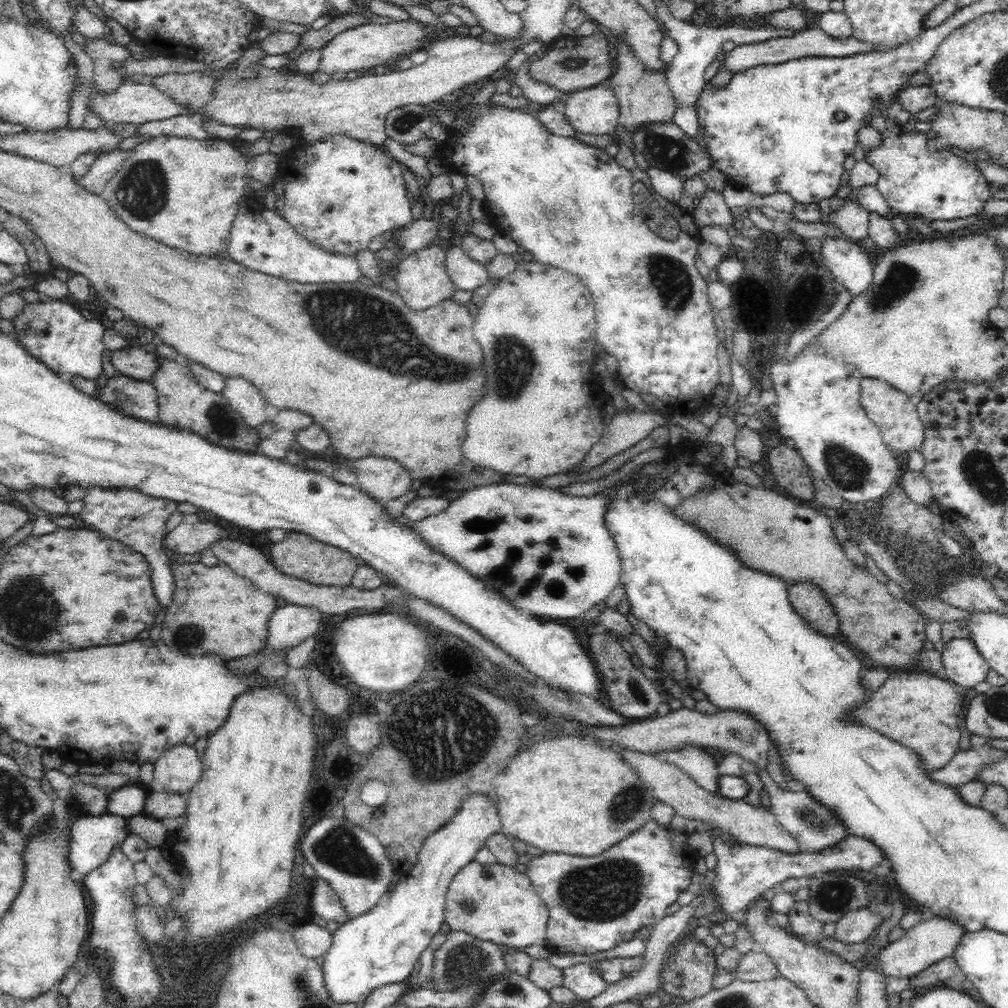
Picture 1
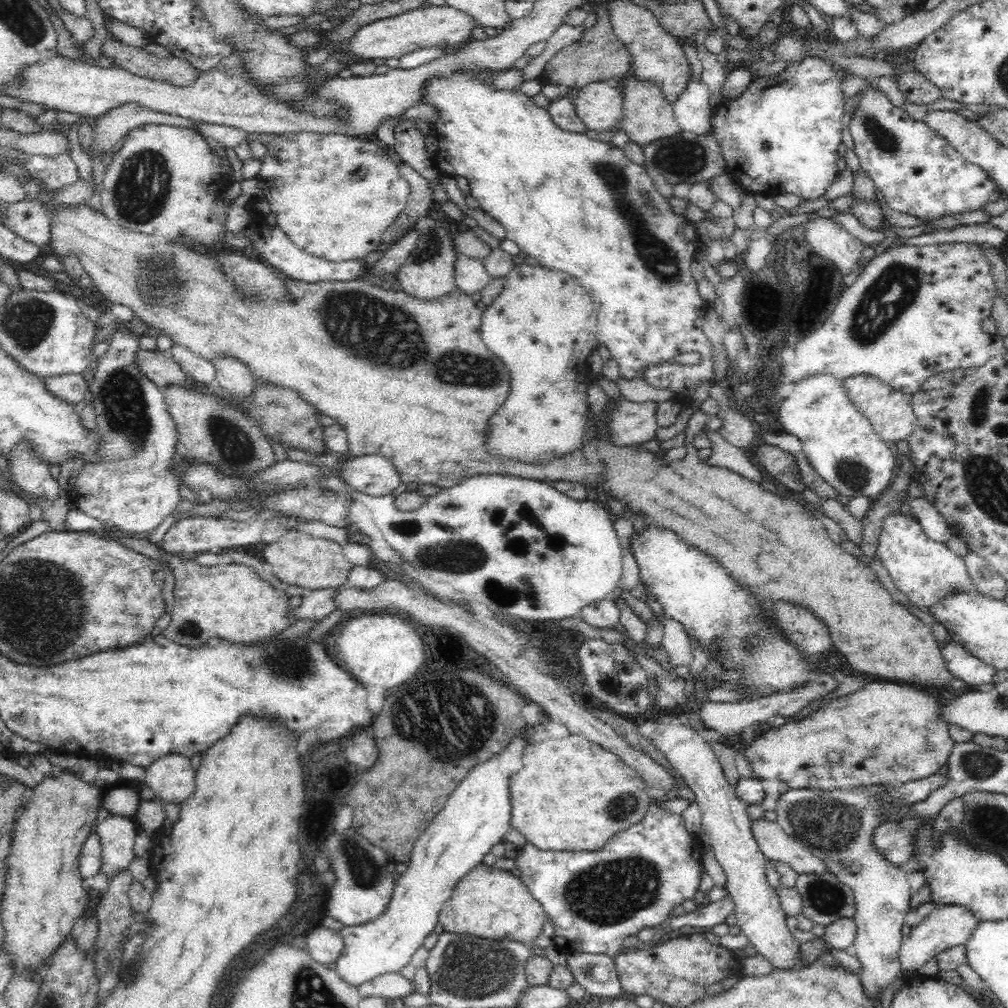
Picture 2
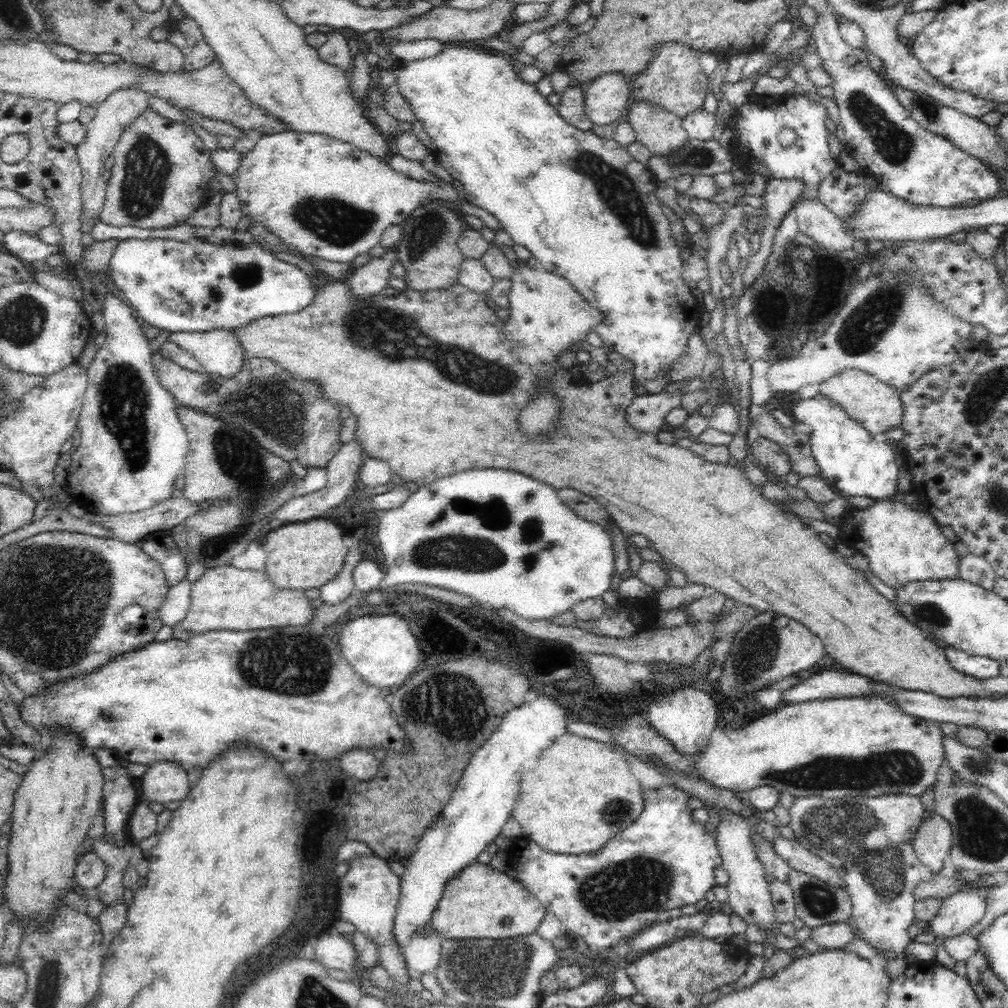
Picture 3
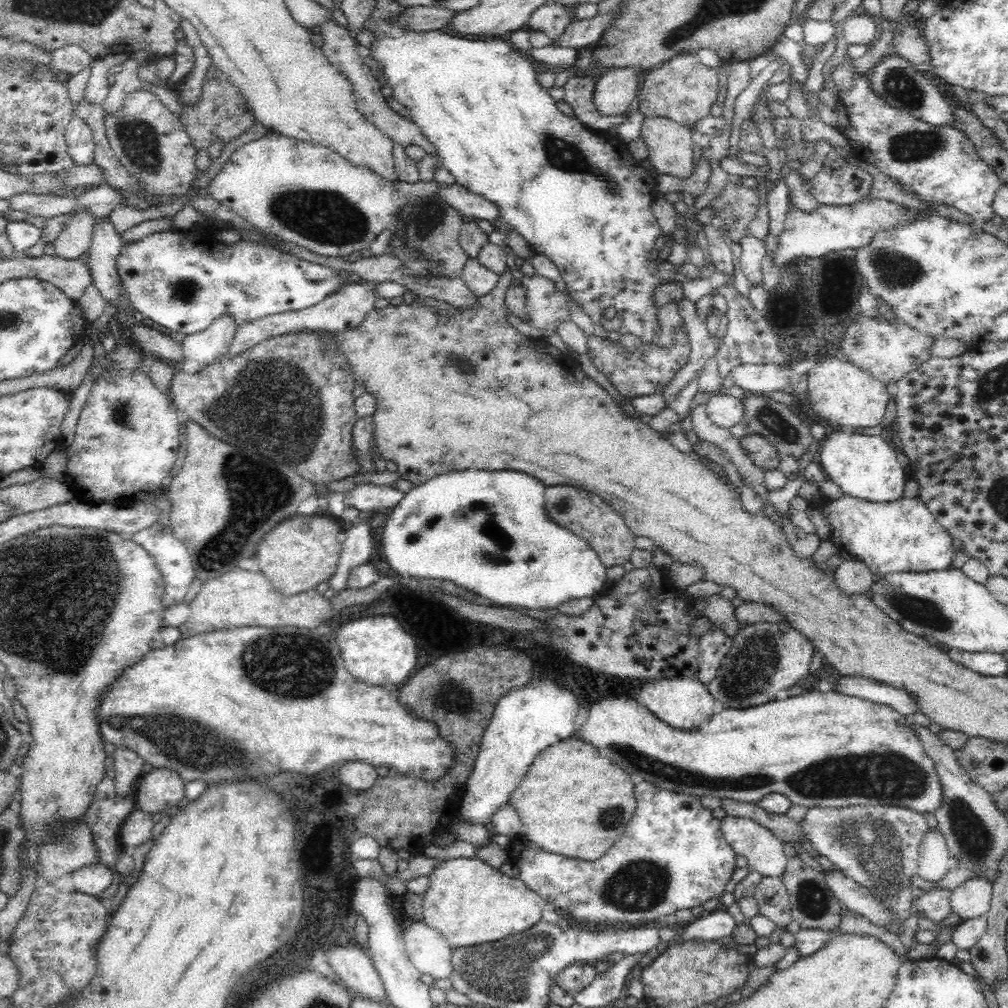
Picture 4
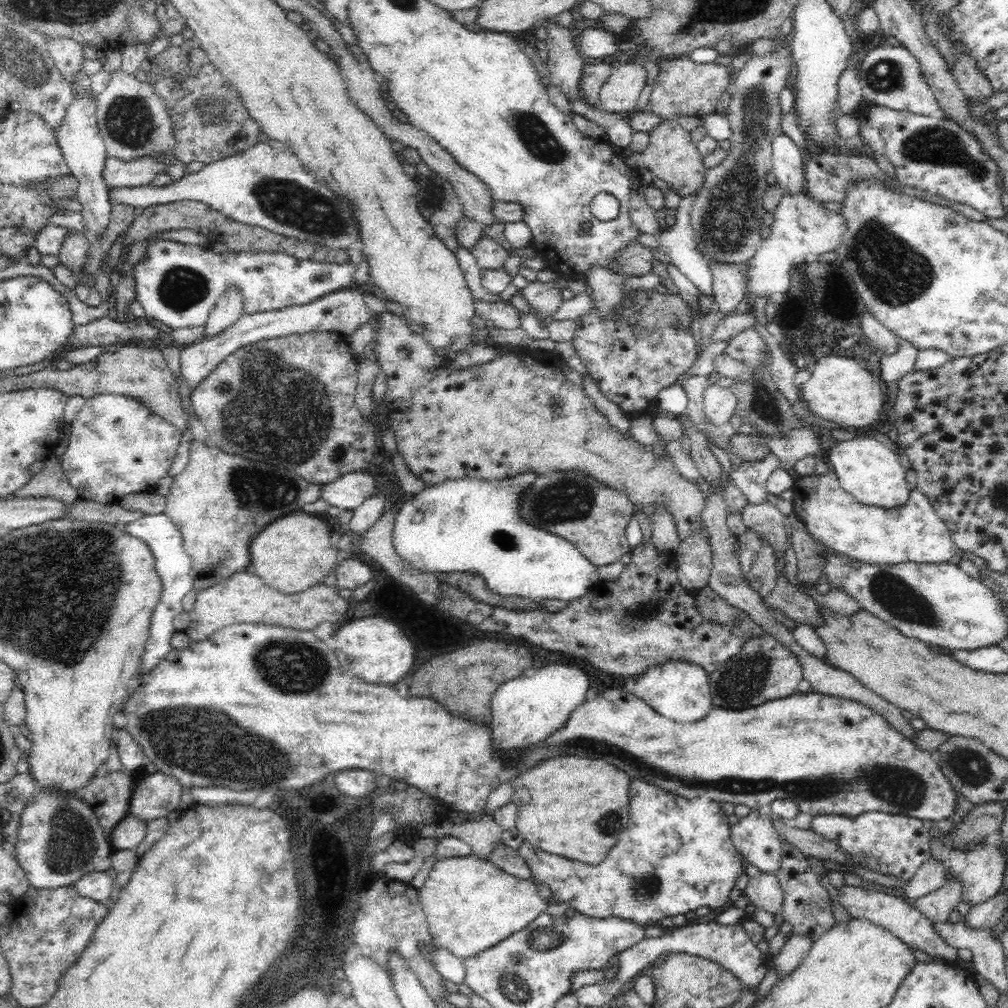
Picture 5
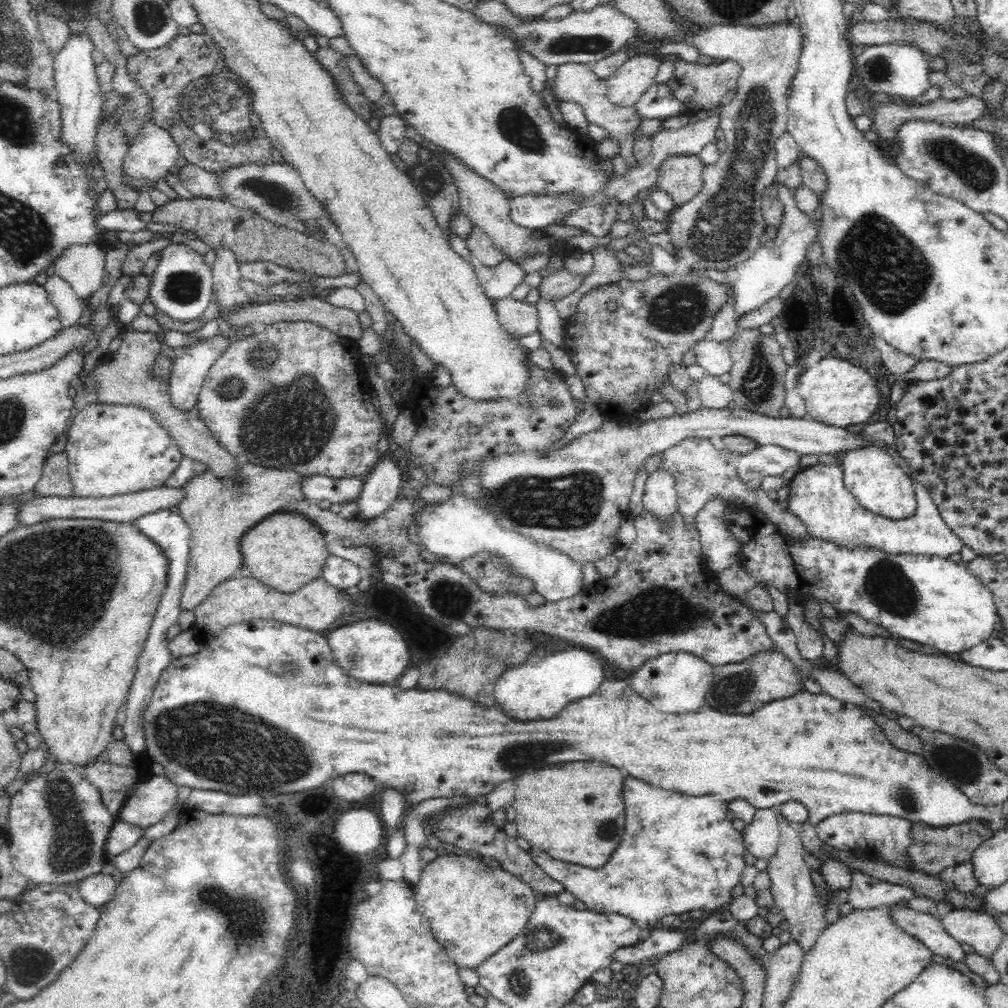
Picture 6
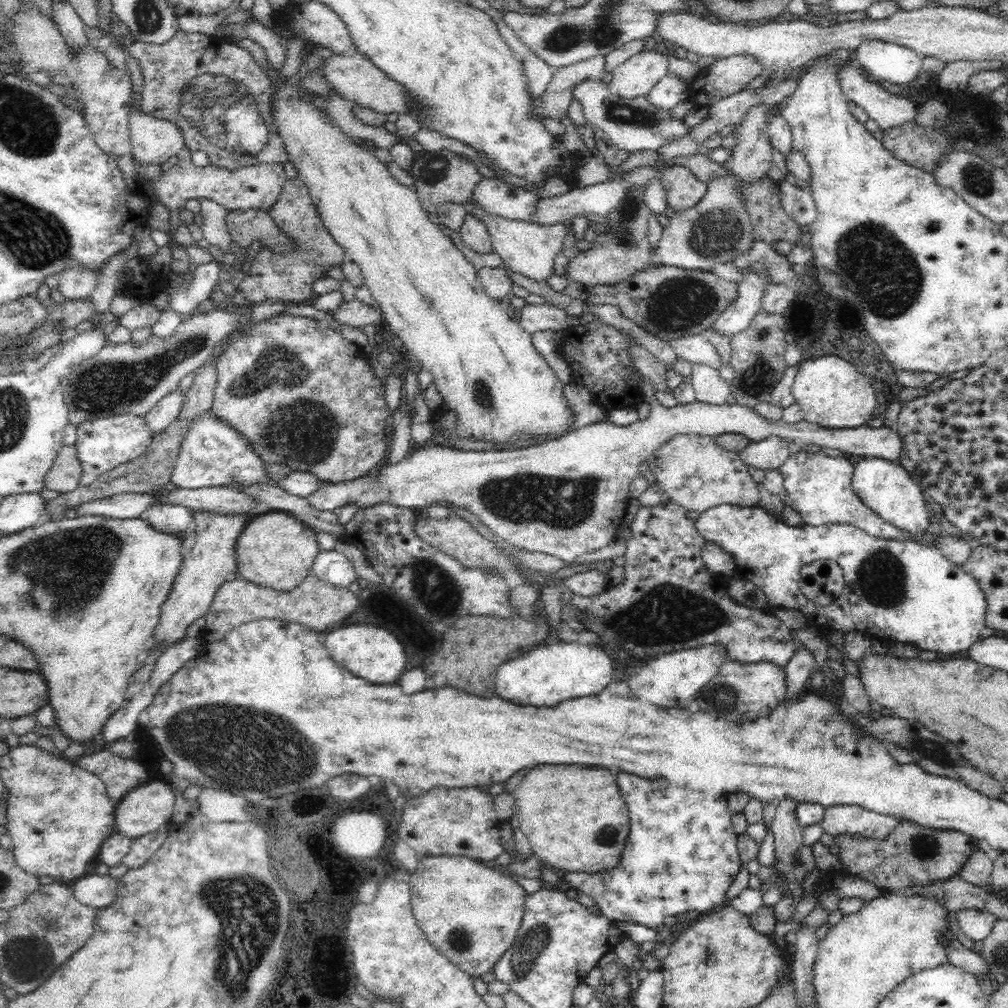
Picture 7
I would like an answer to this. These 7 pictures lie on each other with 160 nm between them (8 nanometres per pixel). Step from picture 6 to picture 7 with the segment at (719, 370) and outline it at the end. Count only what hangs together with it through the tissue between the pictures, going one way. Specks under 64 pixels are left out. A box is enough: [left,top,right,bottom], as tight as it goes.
[669,335,724,369]

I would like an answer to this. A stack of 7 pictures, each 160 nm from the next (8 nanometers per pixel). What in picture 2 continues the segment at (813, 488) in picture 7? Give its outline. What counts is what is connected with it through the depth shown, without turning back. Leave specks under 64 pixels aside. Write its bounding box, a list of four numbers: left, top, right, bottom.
[878,515,978,607]

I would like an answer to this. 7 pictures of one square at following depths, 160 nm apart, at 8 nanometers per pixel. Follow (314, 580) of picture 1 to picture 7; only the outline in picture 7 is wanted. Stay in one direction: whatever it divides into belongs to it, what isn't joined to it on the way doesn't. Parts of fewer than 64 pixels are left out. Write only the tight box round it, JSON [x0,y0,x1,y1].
[236,511,321,591]

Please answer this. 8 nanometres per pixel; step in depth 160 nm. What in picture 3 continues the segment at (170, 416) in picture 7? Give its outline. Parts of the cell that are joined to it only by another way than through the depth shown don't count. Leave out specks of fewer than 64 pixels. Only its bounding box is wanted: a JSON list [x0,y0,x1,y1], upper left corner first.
[347,250,399,296]

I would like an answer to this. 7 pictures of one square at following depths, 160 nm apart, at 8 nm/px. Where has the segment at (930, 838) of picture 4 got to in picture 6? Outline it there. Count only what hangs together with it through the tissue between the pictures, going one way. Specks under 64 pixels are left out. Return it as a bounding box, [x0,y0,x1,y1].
[850,871,918,910]

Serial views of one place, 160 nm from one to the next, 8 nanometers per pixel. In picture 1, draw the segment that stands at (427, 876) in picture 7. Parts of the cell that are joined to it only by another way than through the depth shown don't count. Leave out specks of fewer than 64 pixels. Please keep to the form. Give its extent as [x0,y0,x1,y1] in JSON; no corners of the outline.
[444,860,549,950]

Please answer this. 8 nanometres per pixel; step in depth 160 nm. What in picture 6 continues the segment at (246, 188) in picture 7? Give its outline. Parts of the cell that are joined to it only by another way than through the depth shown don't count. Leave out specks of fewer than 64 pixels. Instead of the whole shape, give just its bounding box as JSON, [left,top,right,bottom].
[176,163,222,199]

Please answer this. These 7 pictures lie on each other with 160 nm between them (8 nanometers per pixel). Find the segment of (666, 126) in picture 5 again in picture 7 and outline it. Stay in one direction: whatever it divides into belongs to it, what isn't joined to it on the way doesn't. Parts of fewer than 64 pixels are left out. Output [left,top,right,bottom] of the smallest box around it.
[658,164,707,212]

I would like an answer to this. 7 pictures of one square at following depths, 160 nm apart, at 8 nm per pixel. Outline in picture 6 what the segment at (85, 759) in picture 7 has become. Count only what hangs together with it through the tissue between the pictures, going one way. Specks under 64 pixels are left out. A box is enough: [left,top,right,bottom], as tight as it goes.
[85,762,140,820]

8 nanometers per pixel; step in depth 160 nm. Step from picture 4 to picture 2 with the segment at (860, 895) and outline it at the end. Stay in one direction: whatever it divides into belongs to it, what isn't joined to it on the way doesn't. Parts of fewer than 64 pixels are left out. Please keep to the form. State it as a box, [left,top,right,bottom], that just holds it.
[750,817,825,875]

